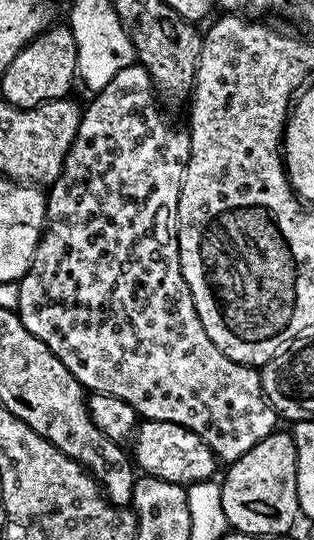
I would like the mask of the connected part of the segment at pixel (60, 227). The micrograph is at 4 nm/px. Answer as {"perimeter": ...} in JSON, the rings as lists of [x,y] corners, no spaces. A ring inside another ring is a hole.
{"perimeter":[[[136,62],[125,66],[109,81],[100,92],[90,97],[91,105],[82,109],[79,118],[79,132],[75,136],[73,146],[63,163],[63,169],[54,184],[50,185],[47,197],[47,223],[43,236],[35,247],[33,262],[27,273],[18,280],[19,307],[17,309],[21,322],[29,334],[33,334],[51,353],[79,379],[84,389],[91,392],[108,392],[133,406],[143,420],[160,420],[161,422],[177,422],[193,434],[204,440],[220,461],[230,462],[241,458],[261,438],[276,431],[277,413],[263,394],[263,377],[252,365],[233,362],[205,334],[205,326],[201,326],[201,318],[197,318],[197,310],[193,306],[193,294],[183,277],[183,267],[179,261],[179,199],[183,175],[191,153],[190,131],[178,132],[169,121],[163,117],[164,109],[161,101],[155,95],[155,87],[143,65]]]}

